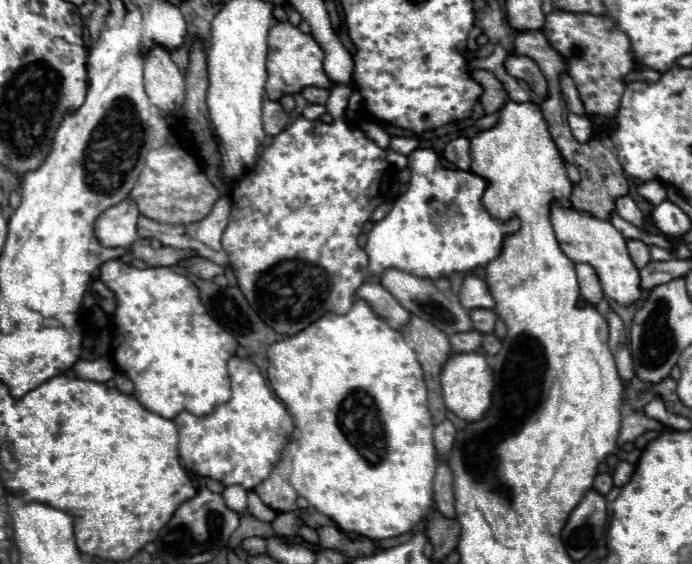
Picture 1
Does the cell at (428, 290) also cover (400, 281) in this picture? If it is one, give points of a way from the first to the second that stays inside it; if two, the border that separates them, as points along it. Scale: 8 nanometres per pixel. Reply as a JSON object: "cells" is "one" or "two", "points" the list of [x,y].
{"cells":"one","points":[[414,289]]}

